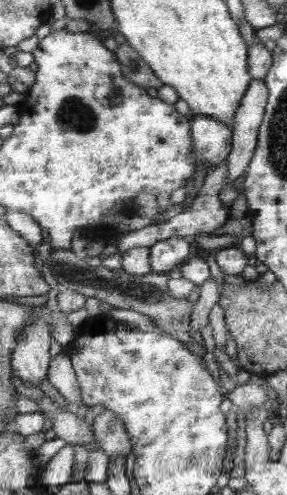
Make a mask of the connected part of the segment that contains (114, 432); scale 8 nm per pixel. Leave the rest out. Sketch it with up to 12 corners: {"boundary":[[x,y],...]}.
{"boundary":[[105,409],[91,422],[109,457],[133,451],[126,424]]}

